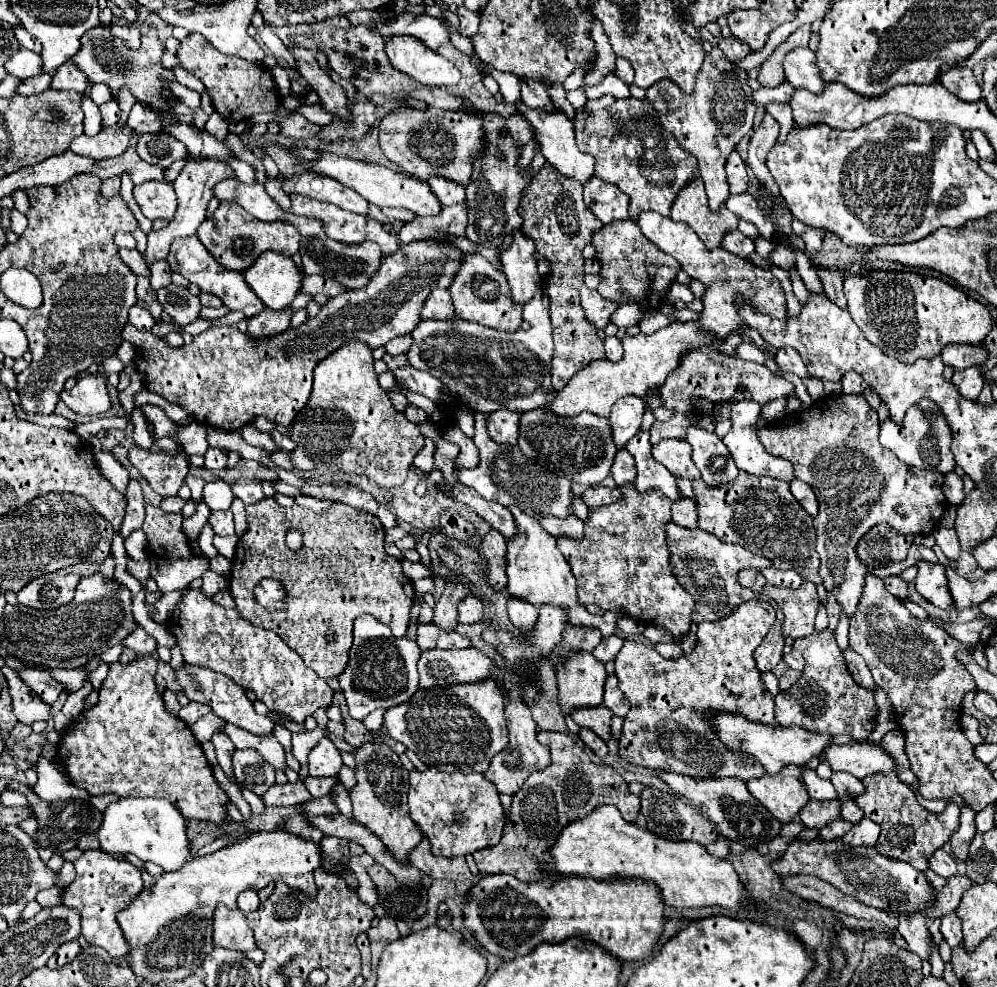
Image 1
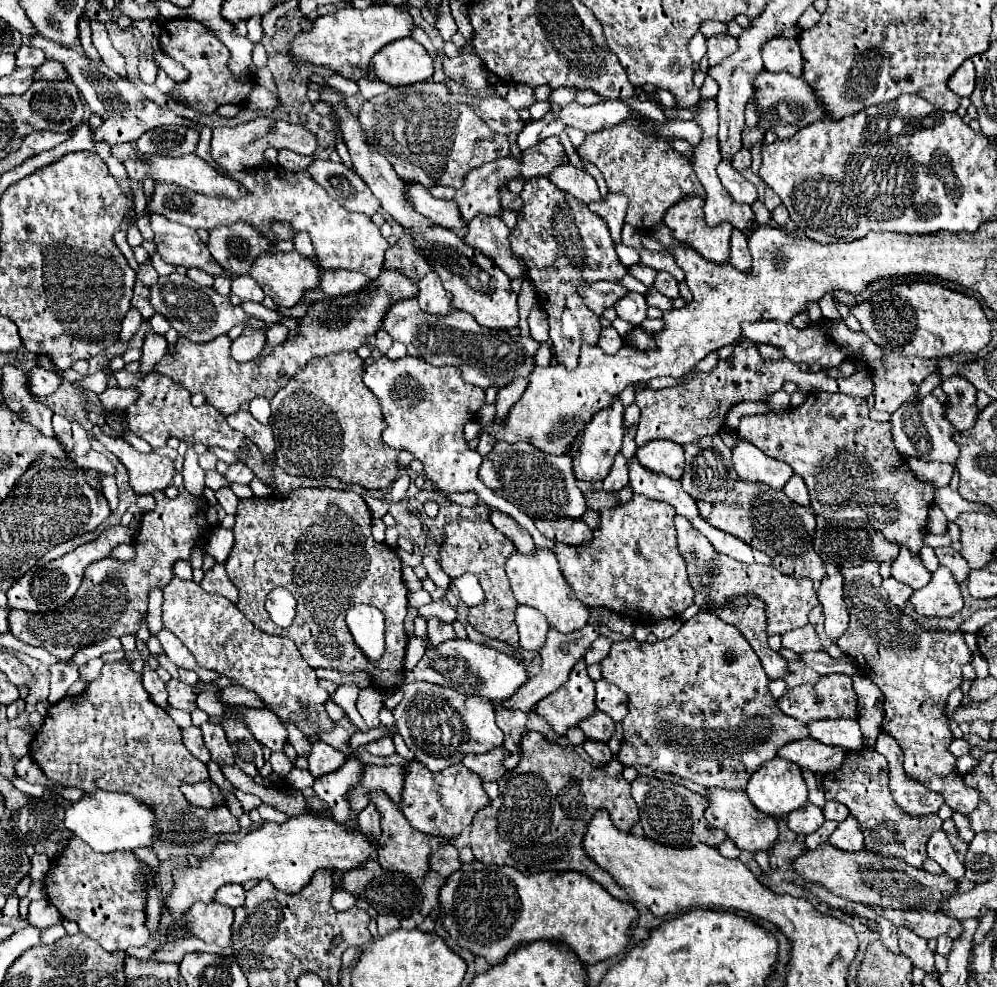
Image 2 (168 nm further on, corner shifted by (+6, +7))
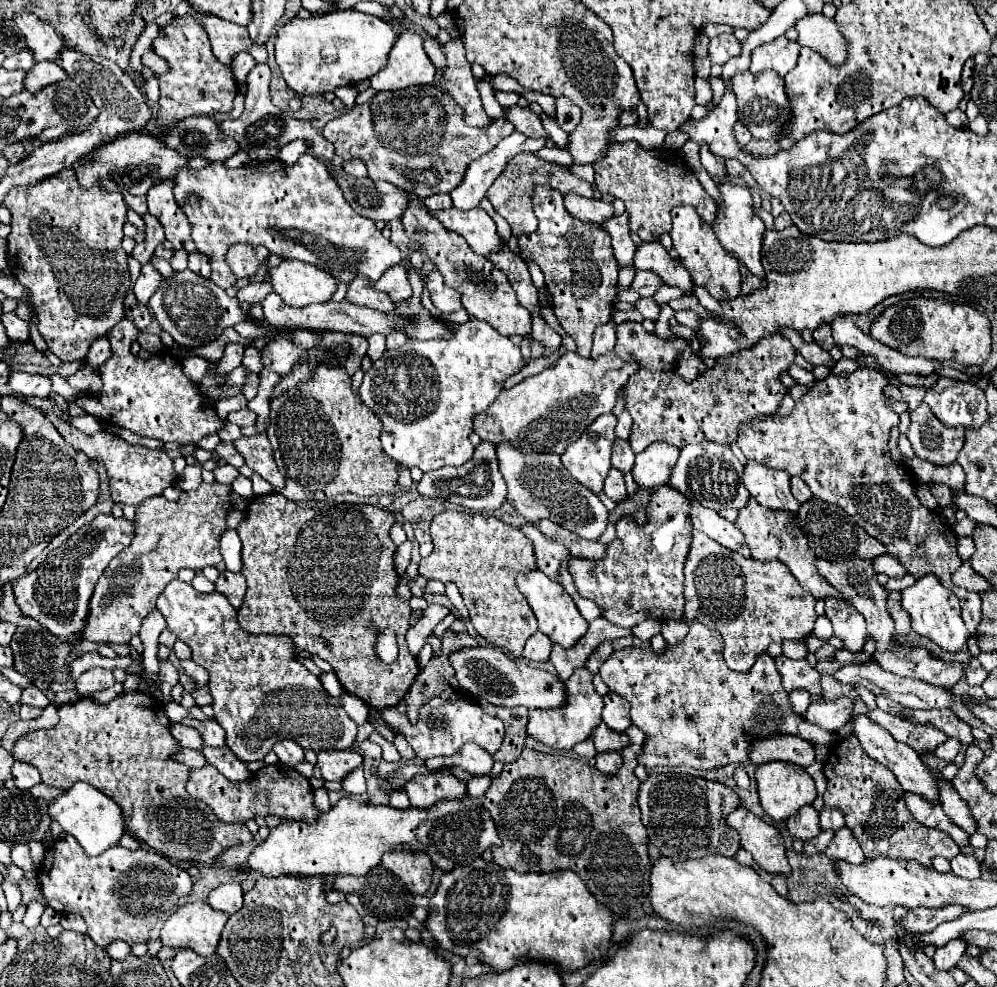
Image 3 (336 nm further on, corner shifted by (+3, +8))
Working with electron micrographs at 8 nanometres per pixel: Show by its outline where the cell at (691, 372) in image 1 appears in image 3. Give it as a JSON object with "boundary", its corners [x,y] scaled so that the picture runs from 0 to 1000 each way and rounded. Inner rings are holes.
{"boundary":[[[636,324],[624,326],[618,332],[616,359],[622,365],[642,369],[640,377],[636,377],[624,393],[628,415],[636,426],[630,446],[636,460],[648,456],[660,446],[670,448],[680,456],[688,450],[706,446],[732,452],[740,444],[742,430],[754,428],[756,424],[776,421],[788,401],[782,377],[788,377],[796,367],[798,355],[792,344],[786,344],[786,340],[770,340],[756,353],[738,357],[738,361],[724,361],[718,365],[716,373],[710,373],[694,387],[686,387],[674,371],[690,349],[692,344],[688,342],[658,342],[658,338],[650,338],[644,328]]]}

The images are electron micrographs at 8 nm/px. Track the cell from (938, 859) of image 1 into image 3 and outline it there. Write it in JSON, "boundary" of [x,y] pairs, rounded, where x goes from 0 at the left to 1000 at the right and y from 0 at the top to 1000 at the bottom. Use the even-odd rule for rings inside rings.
{"boundary":[[[961,865],[953,875],[955,883],[963,890],[983,890],[983,871],[977,865]]]}

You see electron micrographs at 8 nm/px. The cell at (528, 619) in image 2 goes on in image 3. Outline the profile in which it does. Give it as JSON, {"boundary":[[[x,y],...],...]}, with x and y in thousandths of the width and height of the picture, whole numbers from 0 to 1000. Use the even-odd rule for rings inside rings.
{"boundary":[[[538,640],[536,644],[530,646],[524,665],[528,669],[534,669],[534,671],[548,671],[552,667],[552,659],[554,659],[552,646],[546,644],[544,640]]]}

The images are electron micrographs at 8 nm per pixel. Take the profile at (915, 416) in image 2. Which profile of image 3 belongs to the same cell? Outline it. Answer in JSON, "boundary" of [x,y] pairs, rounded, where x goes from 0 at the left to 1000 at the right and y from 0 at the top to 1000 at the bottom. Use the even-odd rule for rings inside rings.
{"boundary":[[[923,409],[915,419],[911,444],[921,464],[939,472],[955,470],[967,452],[967,434],[951,434],[933,417],[931,409]]]}

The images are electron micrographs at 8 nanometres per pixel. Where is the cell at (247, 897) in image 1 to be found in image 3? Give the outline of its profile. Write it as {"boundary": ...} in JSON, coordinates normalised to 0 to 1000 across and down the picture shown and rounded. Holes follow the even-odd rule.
{"boundary":[[[229,894],[229,896],[223,896],[223,898],[215,900],[209,906],[209,916],[215,922],[223,922],[227,926],[239,924],[243,920],[243,900],[241,900],[241,896]]]}

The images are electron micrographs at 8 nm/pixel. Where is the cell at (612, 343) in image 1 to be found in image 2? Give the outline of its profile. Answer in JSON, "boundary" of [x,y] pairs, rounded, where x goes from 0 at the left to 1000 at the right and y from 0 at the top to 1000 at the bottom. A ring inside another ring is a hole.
{"boundary":[[[615,329],[603,333],[601,352],[603,352],[607,358],[611,358],[611,360],[615,360],[615,358],[619,358],[619,356],[623,354],[623,339],[617,335]]]}

